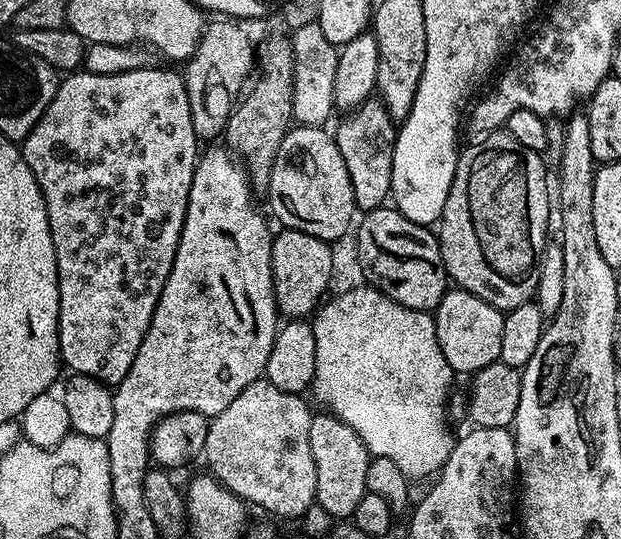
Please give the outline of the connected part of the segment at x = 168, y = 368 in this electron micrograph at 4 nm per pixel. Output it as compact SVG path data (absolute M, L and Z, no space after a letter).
M227 148L212 149L208 154L201 156L196 163L194 179L190 187L190 199L186 207L186 219L182 235L180 236L180 246L176 252L174 267L168 276L168 282L160 299L158 307L152 316L150 327L142 339L142 347L138 347L138 355L126 375L119 385L115 386L113 397L114 423L107 427L106 444L108 454L110 455L110 471L112 472L112 484L117 490L136 489L139 490L144 483L144 477L148 474L150 468L150 442L152 439L152 430L156 424L169 417L171 413L200 413L206 418L216 417L250 383L261 380L265 376L267 360L270 359L271 347L275 342L278 322L276 323L276 305L278 298L276 296L276 282L272 276L272 251L274 248L274 233L268 230L269 218L260 214L260 209L256 206L257 198L254 196L254 190L248 180L248 172L244 165Z

